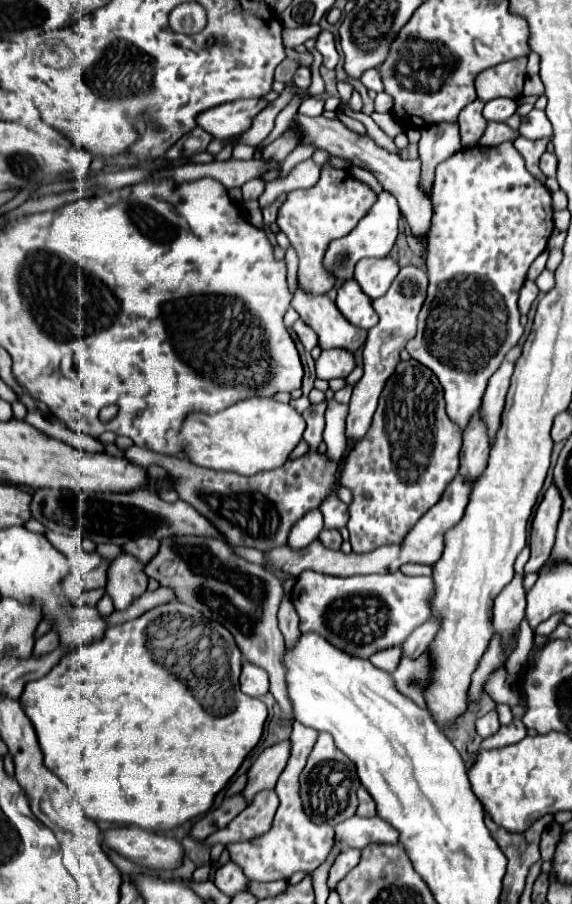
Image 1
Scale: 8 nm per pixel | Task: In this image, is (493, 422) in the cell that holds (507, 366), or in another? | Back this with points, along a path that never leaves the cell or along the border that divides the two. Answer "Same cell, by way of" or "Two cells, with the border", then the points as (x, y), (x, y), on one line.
Same cell, by way of (492, 395)

